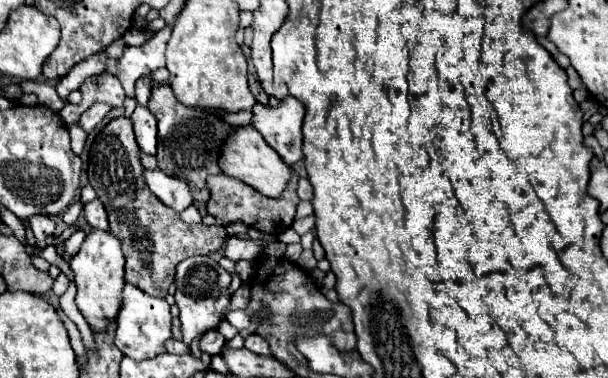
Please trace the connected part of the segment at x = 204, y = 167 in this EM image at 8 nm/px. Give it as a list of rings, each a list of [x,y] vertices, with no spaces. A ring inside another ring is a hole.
[[[170,85],[152,87],[148,109],[158,119],[158,137],[160,137],[158,153],[156,153],[158,167],[166,175],[186,181],[192,187],[192,191],[198,195],[194,197],[194,203],[206,203],[210,199],[206,177],[222,173],[218,159],[226,143],[226,137],[230,137],[236,131],[236,127],[228,125],[222,119],[222,115],[218,115],[216,111],[208,111],[200,107],[184,107],[182,103],[178,103]]]

